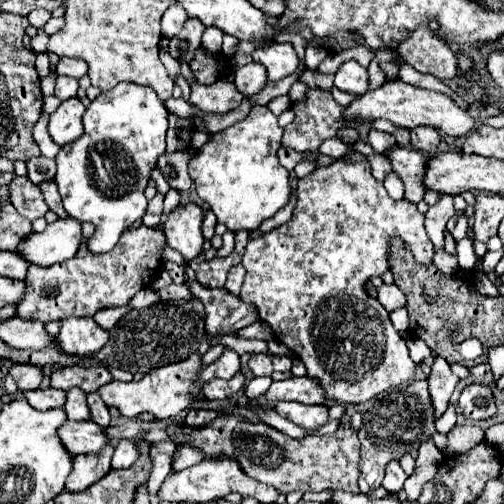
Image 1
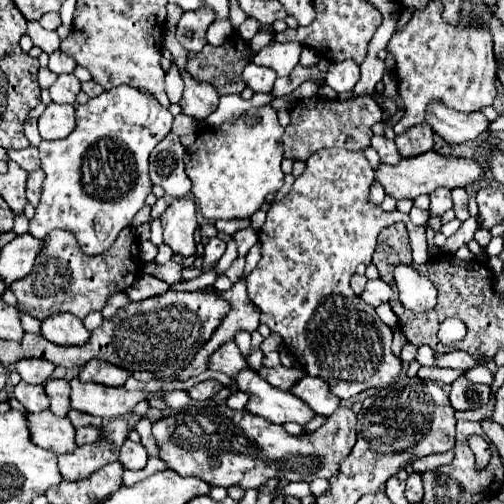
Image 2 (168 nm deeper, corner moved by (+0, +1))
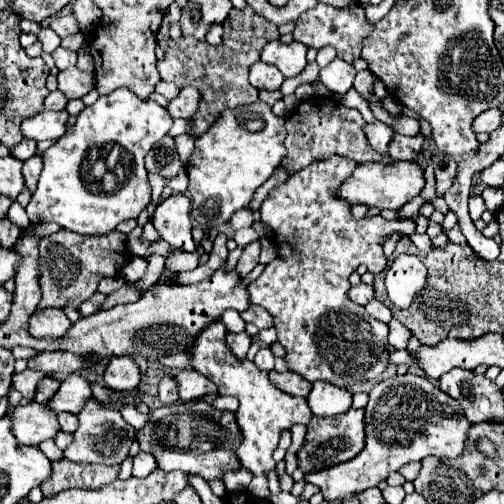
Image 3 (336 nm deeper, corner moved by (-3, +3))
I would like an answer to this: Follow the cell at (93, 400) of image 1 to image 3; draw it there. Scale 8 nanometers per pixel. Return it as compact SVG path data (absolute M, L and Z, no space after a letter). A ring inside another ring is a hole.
M60 413L60 415L58 415L58 421L60 421L62 431L74 433L74 431L78 429L78 417L72 415L72 413Z

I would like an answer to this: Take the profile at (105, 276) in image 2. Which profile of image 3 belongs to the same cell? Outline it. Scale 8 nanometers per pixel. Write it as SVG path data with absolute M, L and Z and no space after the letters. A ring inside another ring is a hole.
M60 229L58 233L42 237L38 249L40 249L40 293L42 299L36 307L36 311L48 309L48 307L72 307L78 309L84 301L88 301L96 289L98 283L104 277L116 277L120 275L122 267L128 263L130 255L126 249L126 235L120 231L112 231L108 235L100 237L80 237L68 229Z

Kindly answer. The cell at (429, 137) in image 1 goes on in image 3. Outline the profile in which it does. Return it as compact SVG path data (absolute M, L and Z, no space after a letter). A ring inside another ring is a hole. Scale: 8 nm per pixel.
M396 133L396 135L392 137L392 145L390 145L388 155L390 155L394 161L408 161L408 159L416 159L416 157L422 153L424 141L426 141L426 137L424 137L422 133L414 135L414 137L398 135L398 133Z

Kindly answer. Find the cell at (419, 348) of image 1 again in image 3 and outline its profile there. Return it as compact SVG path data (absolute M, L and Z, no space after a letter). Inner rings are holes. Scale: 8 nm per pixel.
M392 319L388 325L390 325L390 335L388 335L390 345L394 345L396 349L406 349L406 347L408 347L408 341L410 341L410 337L412 337L410 329L406 329L406 327L404 327L400 321L396 321L396 319Z

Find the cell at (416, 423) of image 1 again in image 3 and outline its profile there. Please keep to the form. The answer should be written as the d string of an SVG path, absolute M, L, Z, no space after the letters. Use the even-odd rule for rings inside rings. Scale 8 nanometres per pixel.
M414 373L384 379L374 385L366 405L364 423L366 445L352 461L306 475L306 481L318 485L328 503L350 501L358 493L378 487L380 481L386 481L388 473L398 471L410 461L422 461L428 455L458 457L468 433L468 421L460 405L456 405L456 401L452 401L452 397L448 397L444 391L436 389L428 377Z

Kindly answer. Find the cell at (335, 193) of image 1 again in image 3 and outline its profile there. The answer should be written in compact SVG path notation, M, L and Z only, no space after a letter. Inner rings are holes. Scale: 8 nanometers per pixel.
M332 155L324 161L314 161L298 173L290 175L286 183L278 185L270 191L260 207L262 221L272 229L274 243L278 247L278 257L266 265L262 275L252 281L246 289L250 295L250 303L264 307L274 317L274 327L278 333L278 343L286 349L286 361L290 371L300 373L310 383L322 379L336 387L346 389L348 385L380 379L388 369L390 353L388 349L388 325L370 317L362 305L356 305L348 297L348 277L356 271L358 265L366 265L374 275L386 267L386 257L382 251L382 239L392 231L412 235L416 223L412 219L396 219L388 221L382 215L370 219L354 219L352 205L338 197L340 185L352 177L356 161L340 155Z

